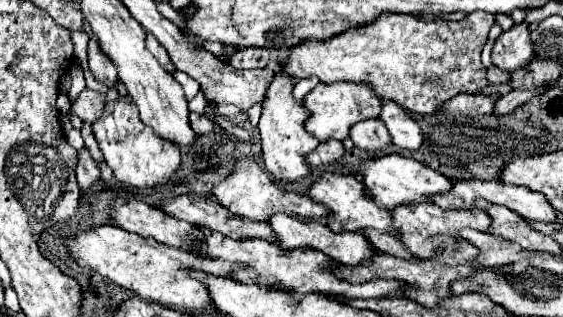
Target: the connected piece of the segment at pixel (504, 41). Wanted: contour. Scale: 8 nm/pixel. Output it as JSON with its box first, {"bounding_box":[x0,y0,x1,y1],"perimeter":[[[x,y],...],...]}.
{"bounding_box":[493,22,533,70],"perimeter":[[[521,22],[505,30],[493,46],[493,64],[501,70],[517,70],[533,58],[533,42],[529,38],[529,24]]]}

